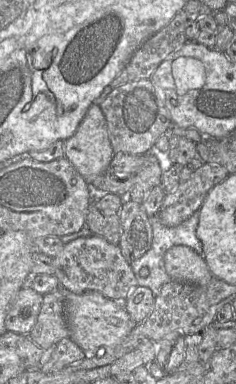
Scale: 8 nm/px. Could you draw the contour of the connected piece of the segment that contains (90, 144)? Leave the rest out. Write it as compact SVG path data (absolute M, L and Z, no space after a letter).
M93 103L74 135L64 141L64 156L89 185L108 171L114 151L100 105Z

